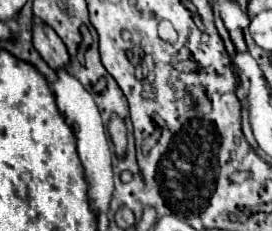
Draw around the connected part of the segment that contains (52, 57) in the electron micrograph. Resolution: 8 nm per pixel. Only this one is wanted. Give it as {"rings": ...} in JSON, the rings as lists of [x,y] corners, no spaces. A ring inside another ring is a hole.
{"rings":[[[33,17],[33,47],[53,69],[65,67],[69,63],[69,53],[65,49],[65,43],[57,37],[53,29],[49,29],[49,25],[45,25],[37,17]]]}

